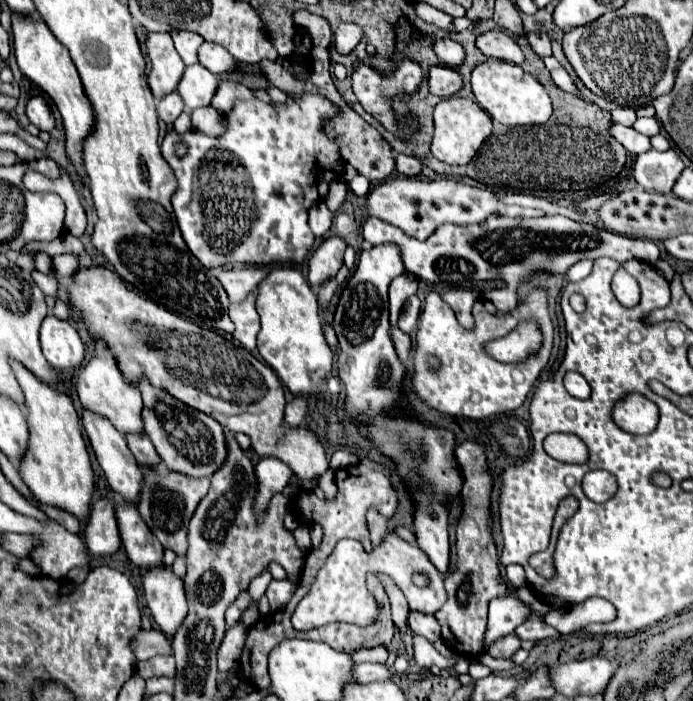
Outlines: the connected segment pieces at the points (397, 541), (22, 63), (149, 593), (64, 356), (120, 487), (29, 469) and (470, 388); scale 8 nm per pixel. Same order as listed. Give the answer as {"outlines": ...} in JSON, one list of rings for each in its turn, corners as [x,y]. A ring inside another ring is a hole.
{"outlines":[[[[388,534],[380,546],[372,552],[364,552],[360,542],[353,539],[342,539],[334,552],[328,556],[326,564],[316,574],[316,580],[310,588],[310,592],[298,602],[292,624],[296,630],[312,630],[316,626],[324,626],[330,622],[350,622],[356,626],[368,626],[376,618],[376,600],[366,594],[366,574],[390,574],[392,580],[400,586],[404,592],[410,610],[418,610],[422,614],[434,614],[444,604],[446,591],[444,588],[444,576],[439,573],[435,566],[428,560],[428,556],[418,548],[418,544],[410,544],[396,534]],[[420,572],[431,583],[428,586],[416,586],[412,582],[412,576]]],[[[36,16],[36,22],[20,22],[20,18],[12,18],[12,30],[14,30],[14,50],[16,60],[26,78],[30,78],[34,84],[38,84],[56,104],[62,122],[64,122],[64,146],[70,164],[78,172],[80,180],[84,178],[84,160],[82,160],[82,142],[92,134],[96,118],[92,102],[88,100],[82,80],[76,72],[74,62],[70,60],[68,50],[54,38],[54,34],[42,24],[42,20]]],[[[170,566],[148,570],[144,572],[144,596],[154,622],[172,638],[188,614],[182,580],[172,574]]],[[[46,316],[40,328],[40,344],[46,360],[56,370],[76,368],[84,360],[84,344],[68,320]]],[[[88,410],[82,412],[82,422],[84,422],[86,434],[88,434],[90,442],[92,442],[96,460],[100,462],[100,466],[102,466],[102,470],[104,470],[104,474],[106,474],[106,480],[110,482],[112,490],[116,492],[116,496],[124,498],[126,502],[136,504],[138,498],[140,498],[140,488],[142,488],[144,474],[142,474],[142,470],[140,470],[136,458],[132,458],[132,452],[128,450],[124,436],[120,436],[118,430],[116,430],[106,418],[100,418],[100,416],[96,416],[96,414],[88,414]]],[[[12,362],[12,368],[26,396],[30,426],[28,454],[26,460],[18,464],[20,476],[42,504],[66,510],[78,520],[88,520],[90,500],[94,492],[94,472],[90,466],[90,454],[80,432],[80,418],[74,410],[74,404],[66,394],[50,388],[48,384],[40,384],[40,380],[36,380],[18,362]]],[[[532,288],[528,292],[526,301],[519,303],[508,314],[498,312],[494,304],[488,304],[488,300],[478,300],[472,308],[472,314],[476,318],[476,326],[474,330],[466,330],[458,324],[452,308],[440,298],[440,294],[432,292],[426,296],[426,304],[420,314],[420,322],[414,338],[414,374],[410,376],[412,390],[420,396],[420,400],[426,406],[452,416],[486,418],[486,416],[512,412],[524,404],[540,372],[548,364],[552,352],[554,326],[548,316],[548,294],[544,288]],[[520,320],[534,320],[540,326],[544,326],[544,346],[540,354],[536,354],[538,358],[528,358],[528,362],[516,366],[502,364],[490,358],[484,350],[484,344],[494,338],[506,336],[516,328]],[[430,354],[440,358],[438,372],[430,372],[426,368],[426,358]]]]}

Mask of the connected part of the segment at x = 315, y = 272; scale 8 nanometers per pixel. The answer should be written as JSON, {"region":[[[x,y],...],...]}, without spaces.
{"region":[[[332,236],[326,238],[318,250],[312,254],[308,266],[308,282],[312,288],[322,286],[324,282],[328,282],[330,278],[334,278],[338,274],[338,270],[342,268],[342,260],[344,260],[344,250],[346,244],[340,236]]]}

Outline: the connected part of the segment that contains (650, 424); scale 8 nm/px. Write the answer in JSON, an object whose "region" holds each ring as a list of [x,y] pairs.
{"region":[[[630,394],[624,398],[624,402],[616,404],[614,418],[622,430],[628,430],[632,434],[650,434],[656,428],[660,416],[654,402],[640,398],[640,394]]]}

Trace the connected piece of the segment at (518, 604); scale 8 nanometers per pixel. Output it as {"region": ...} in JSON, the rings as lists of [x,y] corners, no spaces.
{"region":[[[498,596],[492,598],[488,604],[490,622],[486,632],[486,644],[514,632],[516,626],[526,622],[526,618],[532,614],[530,606],[516,596]]]}

